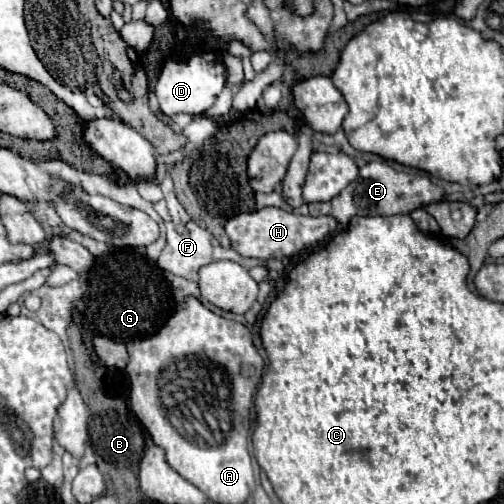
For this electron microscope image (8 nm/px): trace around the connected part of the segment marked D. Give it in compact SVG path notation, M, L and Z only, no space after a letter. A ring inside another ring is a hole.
M211 52L209 54L195 54L187 62L169 60L163 66L157 86L155 86L155 96L159 100L161 112L167 116L173 116L179 112L203 114L205 110L209 110L213 106L213 102L221 94L223 86L225 86L225 64L223 64L221 56L211 54Z

